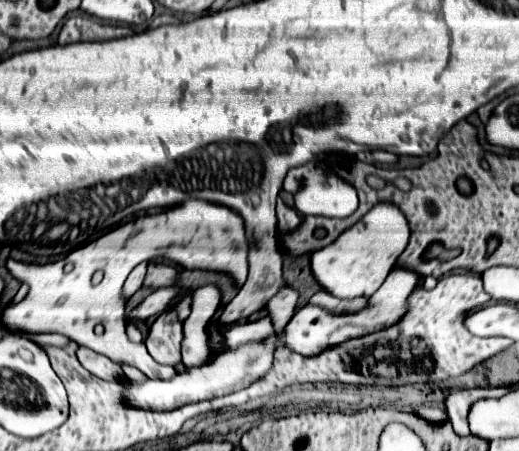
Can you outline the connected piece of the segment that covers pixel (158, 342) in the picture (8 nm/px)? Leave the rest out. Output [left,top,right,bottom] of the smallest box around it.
[146,311,182,367]

